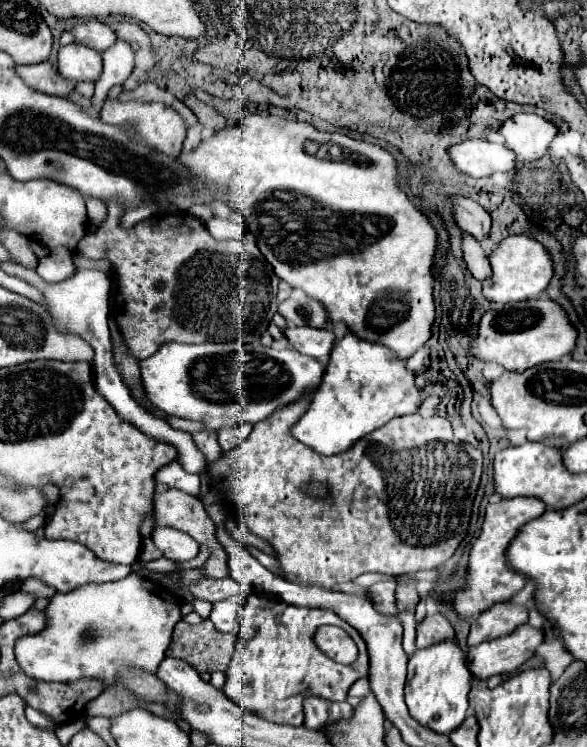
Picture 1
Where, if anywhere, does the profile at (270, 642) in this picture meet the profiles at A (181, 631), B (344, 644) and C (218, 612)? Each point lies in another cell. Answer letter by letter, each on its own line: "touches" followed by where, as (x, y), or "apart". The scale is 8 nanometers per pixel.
A: touches (231, 657)
B: touches (327, 655)
C: touches (240, 615)

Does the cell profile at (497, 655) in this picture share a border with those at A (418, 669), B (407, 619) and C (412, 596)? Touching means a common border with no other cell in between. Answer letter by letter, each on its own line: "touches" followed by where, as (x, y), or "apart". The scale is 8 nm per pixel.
A: touches (467, 667)
B: apart
C: apart

